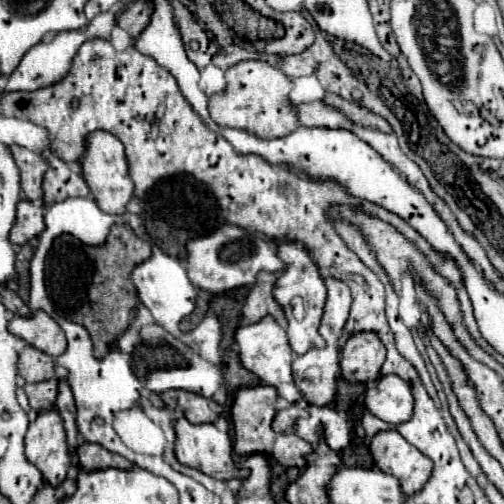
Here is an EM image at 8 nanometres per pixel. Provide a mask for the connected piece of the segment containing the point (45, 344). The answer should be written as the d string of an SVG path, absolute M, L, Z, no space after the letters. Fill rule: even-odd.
M36 311L30 317L16 315L8 323L8 331L22 337L24 341L28 341L28 345L32 345L32 347L36 347L36 349L40 349L52 357L62 355L68 347L62 329L44 311Z

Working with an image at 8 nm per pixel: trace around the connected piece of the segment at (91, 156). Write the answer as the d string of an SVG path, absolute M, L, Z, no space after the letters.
M94 131L88 135L88 147L82 159L82 171L84 171L84 179L90 187L90 193L94 195L98 207L104 213L126 213L126 203L132 199L134 195L134 183L130 179L128 173L128 161L126 161L126 153L124 153L124 145L118 137L114 137L112 133L106 131Z

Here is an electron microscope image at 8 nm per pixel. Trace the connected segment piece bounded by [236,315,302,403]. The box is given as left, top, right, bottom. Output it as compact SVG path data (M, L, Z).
M264 317L258 323L238 327L236 331L236 343L240 347L240 359L246 369L256 373L266 385L272 385L278 389L278 395L284 397L290 403L296 403L302 399L302 393L294 385L292 377L292 349L286 337L286 331L274 321L274 317Z

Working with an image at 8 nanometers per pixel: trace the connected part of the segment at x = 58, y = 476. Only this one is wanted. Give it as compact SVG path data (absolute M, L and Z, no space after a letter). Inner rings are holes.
M56 409L38 413L36 421L30 423L26 433L26 457L42 471L44 481L52 487L66 479L72 459L66 445L62 417Z

